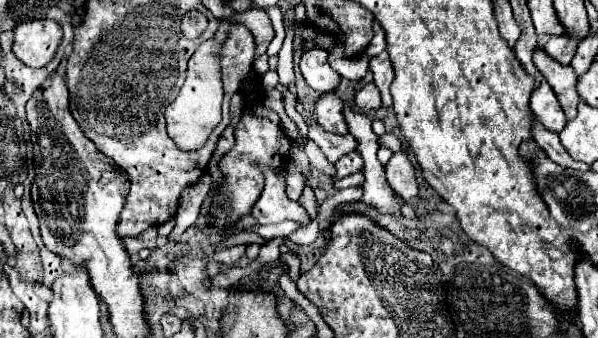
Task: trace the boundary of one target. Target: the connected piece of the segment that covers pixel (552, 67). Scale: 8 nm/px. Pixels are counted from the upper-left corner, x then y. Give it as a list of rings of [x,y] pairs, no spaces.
[[[536,47],[534,57],[532,57],[536,69],[544,75],[544,79],[550,83],[552,91],[556,93],[566,119],[574,119],[576,115],[576,105],[580,103],[580,97],[576,93],[576,75],[574,69],[570,65],[560,65],[558,61],[550,59],[546,55],[546,51],[542,51],[540,47]]]

